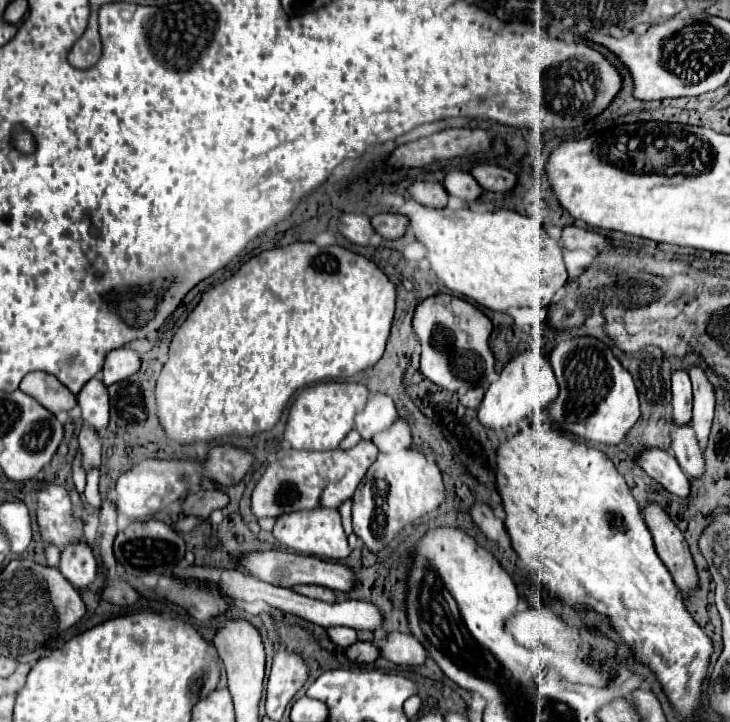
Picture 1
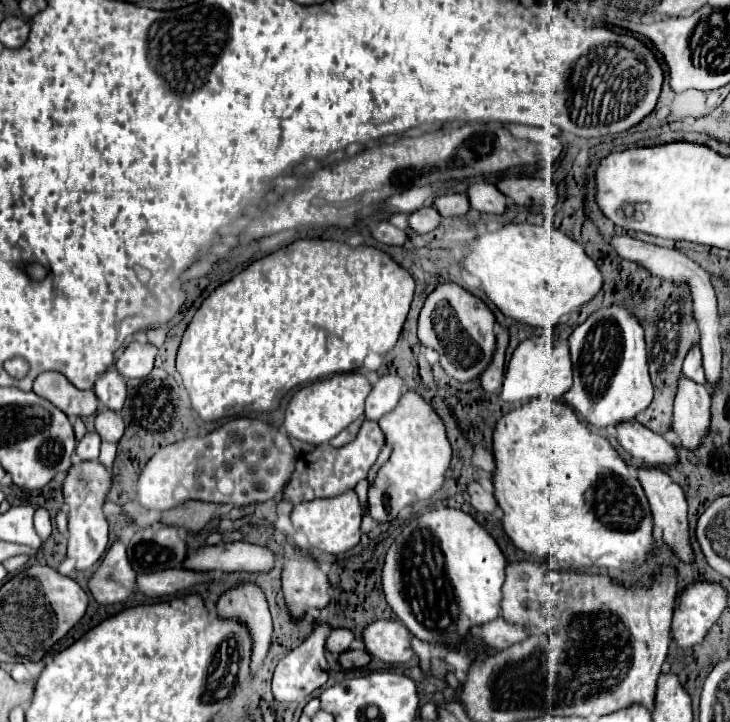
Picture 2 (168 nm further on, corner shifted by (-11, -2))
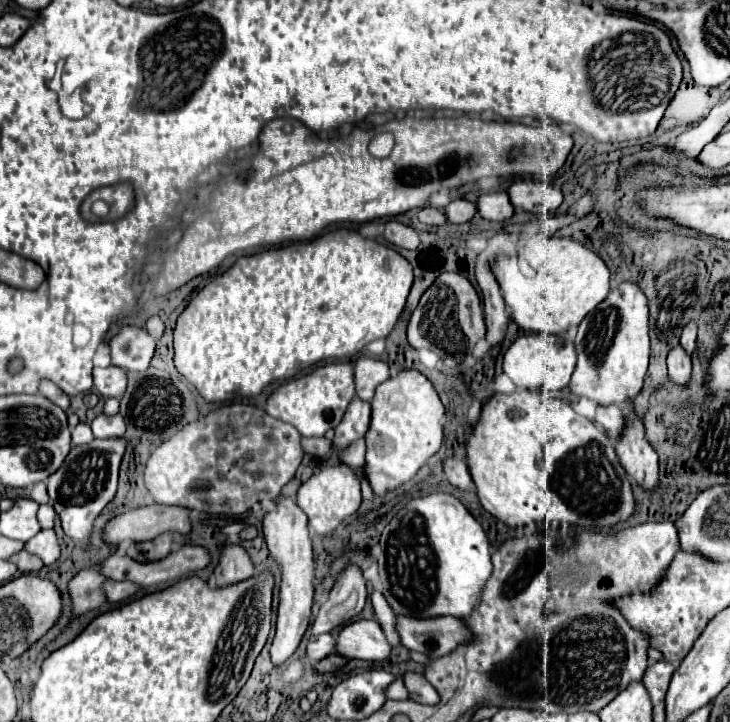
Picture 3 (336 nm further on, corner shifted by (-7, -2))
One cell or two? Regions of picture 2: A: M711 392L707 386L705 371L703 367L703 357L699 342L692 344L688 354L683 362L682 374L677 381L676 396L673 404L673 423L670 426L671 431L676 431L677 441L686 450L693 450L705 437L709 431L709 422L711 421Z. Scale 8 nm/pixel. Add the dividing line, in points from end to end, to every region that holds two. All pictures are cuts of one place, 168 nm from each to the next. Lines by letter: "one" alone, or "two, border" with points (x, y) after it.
A: two, border (682, 374), (698, 383), (706, 384)

